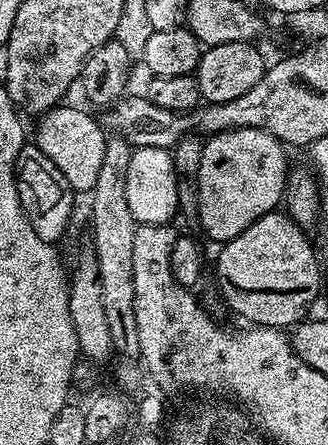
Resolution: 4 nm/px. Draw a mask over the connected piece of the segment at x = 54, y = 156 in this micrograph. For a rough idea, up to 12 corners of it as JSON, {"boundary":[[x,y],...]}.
{"boundary":[[69,103],[39,116],[36,144],[75,194],[96,187],[107,130]]}

